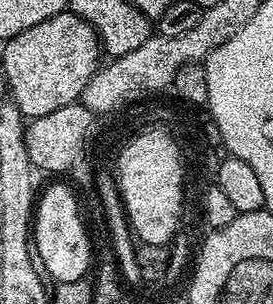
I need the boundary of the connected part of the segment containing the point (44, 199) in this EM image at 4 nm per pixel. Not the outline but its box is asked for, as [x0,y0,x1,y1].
[31,186,93,283]

